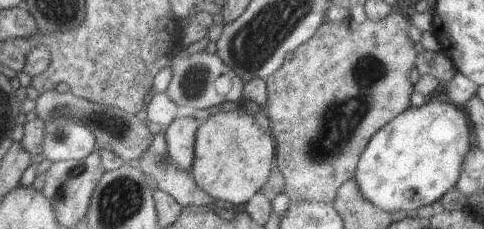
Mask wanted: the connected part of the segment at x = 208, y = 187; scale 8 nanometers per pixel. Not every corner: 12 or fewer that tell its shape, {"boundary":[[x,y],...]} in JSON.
{"boundary":[[242,106],[195,132],[190,172],[241,209],[274,166],[275,142]]}

